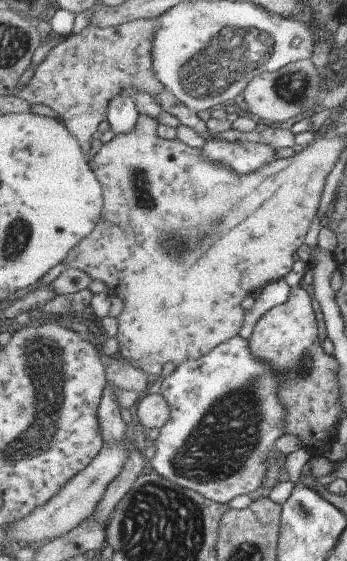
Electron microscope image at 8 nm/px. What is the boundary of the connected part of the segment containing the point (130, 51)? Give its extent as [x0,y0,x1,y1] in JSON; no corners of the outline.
[19,19,207,156]

